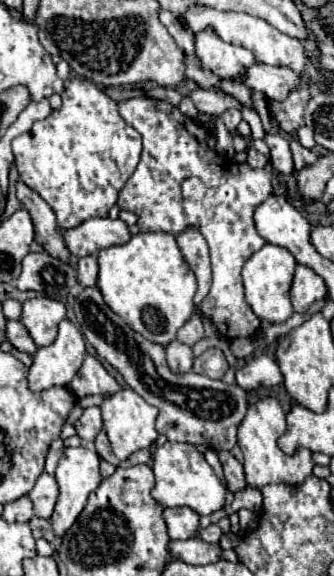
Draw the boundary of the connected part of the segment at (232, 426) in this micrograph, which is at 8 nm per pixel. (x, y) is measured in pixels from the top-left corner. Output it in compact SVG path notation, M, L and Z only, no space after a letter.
M86 287L76 297L74 313L86 341L96 349L96 353L106 359L124 381L150 405L160 409L156 429L166 435L168 441L204 445L216 451L232 451L238 443L236 433L246 417L248 397L238 385L226 385L218 379L208 379L196 373L176 375L166 365L164 347L146 341L142 335L134 333L102 299L98 287Z

